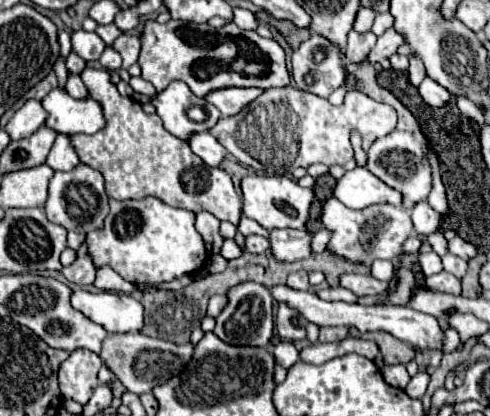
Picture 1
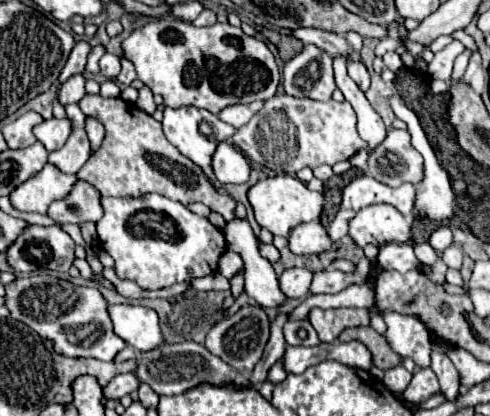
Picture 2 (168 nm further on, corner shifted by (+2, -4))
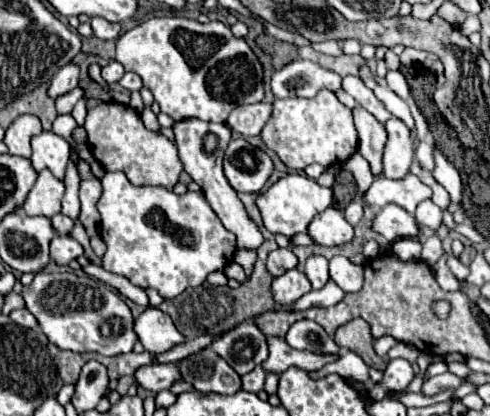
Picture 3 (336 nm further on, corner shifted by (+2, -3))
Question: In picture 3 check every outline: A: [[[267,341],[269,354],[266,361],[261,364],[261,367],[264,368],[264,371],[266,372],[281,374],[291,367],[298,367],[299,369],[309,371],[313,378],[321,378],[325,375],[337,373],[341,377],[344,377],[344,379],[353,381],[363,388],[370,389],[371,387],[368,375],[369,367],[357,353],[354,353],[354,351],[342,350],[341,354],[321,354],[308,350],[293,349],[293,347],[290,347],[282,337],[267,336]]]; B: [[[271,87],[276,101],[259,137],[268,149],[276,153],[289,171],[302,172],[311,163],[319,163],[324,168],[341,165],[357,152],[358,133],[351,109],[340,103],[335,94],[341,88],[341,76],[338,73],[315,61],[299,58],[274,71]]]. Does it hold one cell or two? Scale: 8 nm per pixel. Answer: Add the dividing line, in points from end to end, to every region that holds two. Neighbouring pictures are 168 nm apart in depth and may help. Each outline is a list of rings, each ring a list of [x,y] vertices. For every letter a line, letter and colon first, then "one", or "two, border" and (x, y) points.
A: two, border (341, 354), (336, 360), (328, 362), (318, 370), (310, 372)
B: two, border (334, 92), (322, 89), (313, 97), (276, 98)

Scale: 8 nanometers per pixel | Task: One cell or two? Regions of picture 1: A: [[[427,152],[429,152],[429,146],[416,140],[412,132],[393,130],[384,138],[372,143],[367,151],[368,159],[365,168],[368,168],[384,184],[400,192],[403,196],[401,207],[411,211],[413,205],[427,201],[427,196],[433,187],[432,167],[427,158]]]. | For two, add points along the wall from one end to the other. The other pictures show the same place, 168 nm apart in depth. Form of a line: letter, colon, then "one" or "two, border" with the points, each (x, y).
A: one

